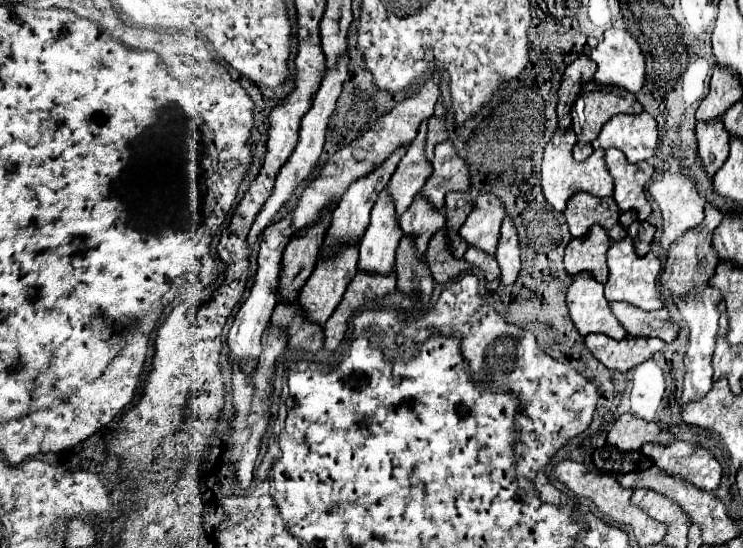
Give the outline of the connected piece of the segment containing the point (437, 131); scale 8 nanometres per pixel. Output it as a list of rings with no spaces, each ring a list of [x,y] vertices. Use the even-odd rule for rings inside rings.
[[[443,103],[437,105],[435,115],[429,119],[429,131],[427,131],[427,159],[433,157],[433,147],[445,139],[449,139],[449,131],[445,127],[445,107]]]

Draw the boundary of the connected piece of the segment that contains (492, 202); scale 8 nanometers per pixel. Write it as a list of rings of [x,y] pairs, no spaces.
[[[481,191],[475,199],[475,209],[461,227],[459,235],[469,245],[479,247],[481,251],[495,253],[499,241],[501,221],[505,217],[505,205],[493,191]]]

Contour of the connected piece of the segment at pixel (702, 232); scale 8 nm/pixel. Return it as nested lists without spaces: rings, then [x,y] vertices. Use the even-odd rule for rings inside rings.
[[[707,203],[705,205],[705,219],[701,225],[685,231],[677,241],[673,241],[673,245],[669,247],[669,257],[667,257],[667,263],[665,263],[665,271],[661,273],[661,285],[663,289],[671,291],[675,301],[679,299],[681,293],[687,293],[691,291],[691,287],[699,287],[703,283],[707,283],[713,275],[713,269],[715,269],[715,263],[719,261],[713,245],[711,245],[711,237],[713,237],[713,229],[723,221],[723,213]]]

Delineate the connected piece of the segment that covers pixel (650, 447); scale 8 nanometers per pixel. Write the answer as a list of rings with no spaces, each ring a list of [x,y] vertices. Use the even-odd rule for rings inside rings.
[[[677,441],[675,445],[667,447],[645,443],[641,451],[653,459],[657,467],[663,467],[667,473],[695,483],[703,491],[713,491],[721,483],[723,469],[719,461],[699,445],[689,441]]]

